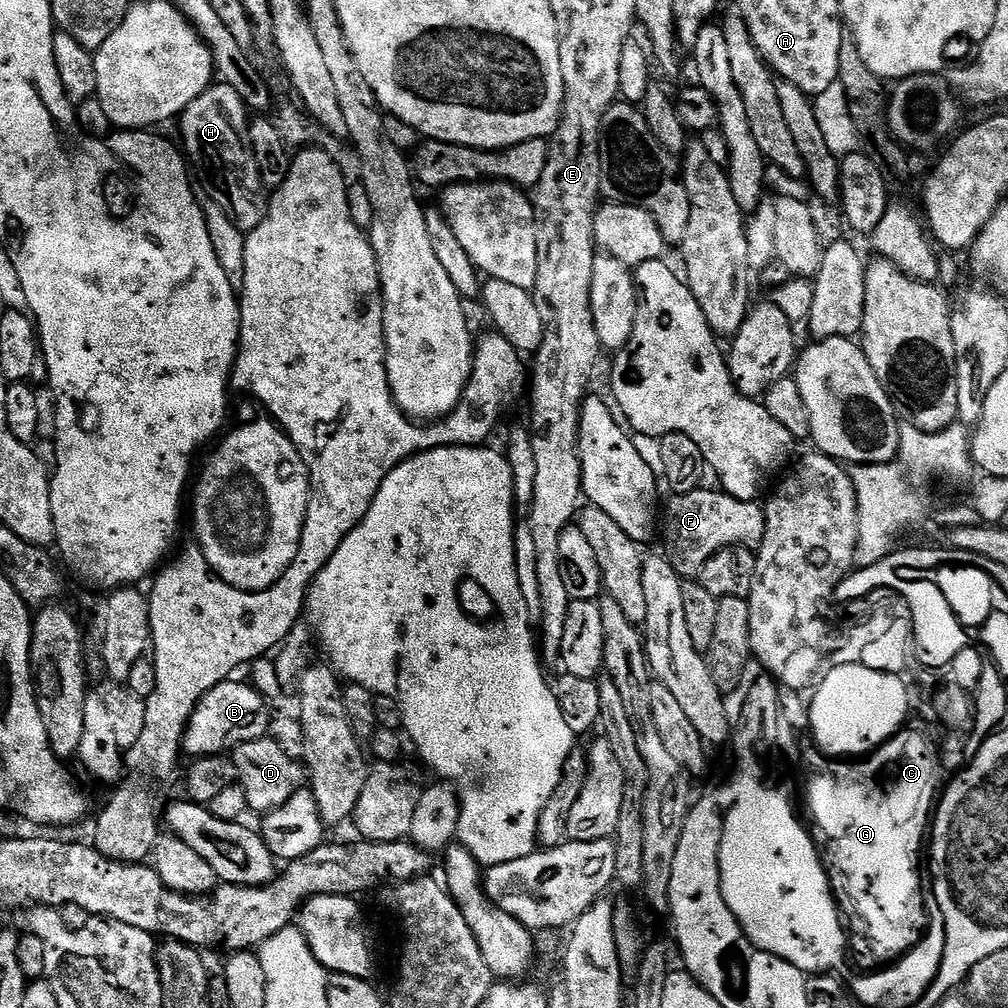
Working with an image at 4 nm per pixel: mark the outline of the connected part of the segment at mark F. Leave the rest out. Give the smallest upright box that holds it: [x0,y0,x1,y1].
[662,488,765,579]

